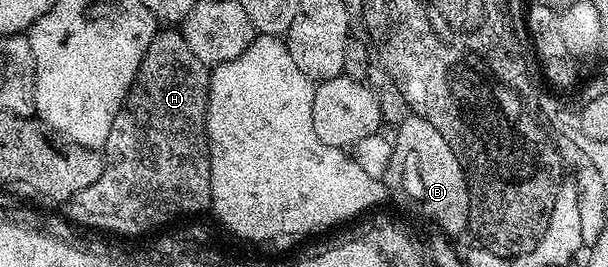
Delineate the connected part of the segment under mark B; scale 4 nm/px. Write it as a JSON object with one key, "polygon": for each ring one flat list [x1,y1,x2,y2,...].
{"polygon":[[408,114,394,129,392,158,388,164,385,183,390,199,403,208,424,216,438,231,457,238,469,228,469,190,457,154,449,150,449,142,441,138,425,118]]}

